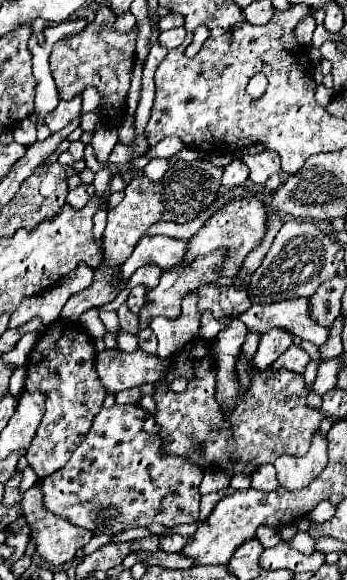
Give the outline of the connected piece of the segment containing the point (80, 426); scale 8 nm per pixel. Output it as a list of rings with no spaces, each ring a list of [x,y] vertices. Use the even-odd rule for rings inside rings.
[[[55,321],[53,327],[41,333],[35,349],[29,355],[25,389],[47,393],[41,425],[31,447],[25,453],[29,465],[35,469],[39,479],[51,475],[69,461],[71,453],[77,449],[77,445],[91,429],[93,419],[101,411],[103,399],[107,395],[103,385],[99,385],[99,377],[95,373],[93,339],[83,331],[83,327],[75,325],[79,323]]]

